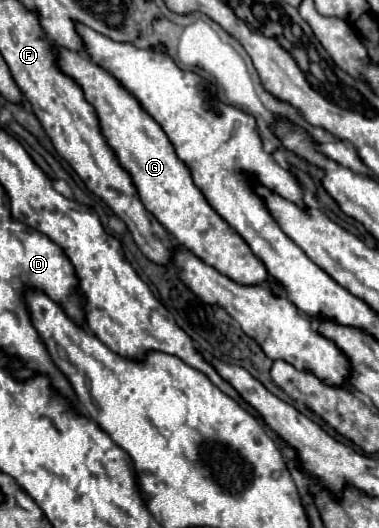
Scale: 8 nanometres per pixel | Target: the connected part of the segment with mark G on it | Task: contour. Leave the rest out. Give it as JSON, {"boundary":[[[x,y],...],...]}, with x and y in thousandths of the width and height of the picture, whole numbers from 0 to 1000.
{"boundary":[[[156,91],[156,106],[166,106],[166,114],[156,114],[156,129],[166,129],[166,136],[177,136],[219,167],[224,186],[256,208],[266,246],[325,318],[335,318],[346,330],[383,394],[435,428],[467,462],[625,538],[704,538],[710,519],[699,500],[662,477],[652,458],[557,394],[557,386],[515,352],[493,311],[467,299],[456,273],[441,265],[441,254],[372,205],[367,189],[356,189],[356,182],[346,182],[288,136],[245,121],[219,98]]]}

